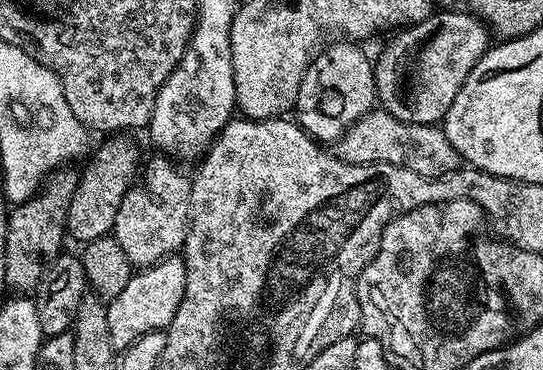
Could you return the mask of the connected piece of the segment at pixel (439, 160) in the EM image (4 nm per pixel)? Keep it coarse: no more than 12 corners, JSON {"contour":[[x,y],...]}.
{"contour":[[373,108],[341,138],[343,162],[427,178],[461,169],[439,125]]}

